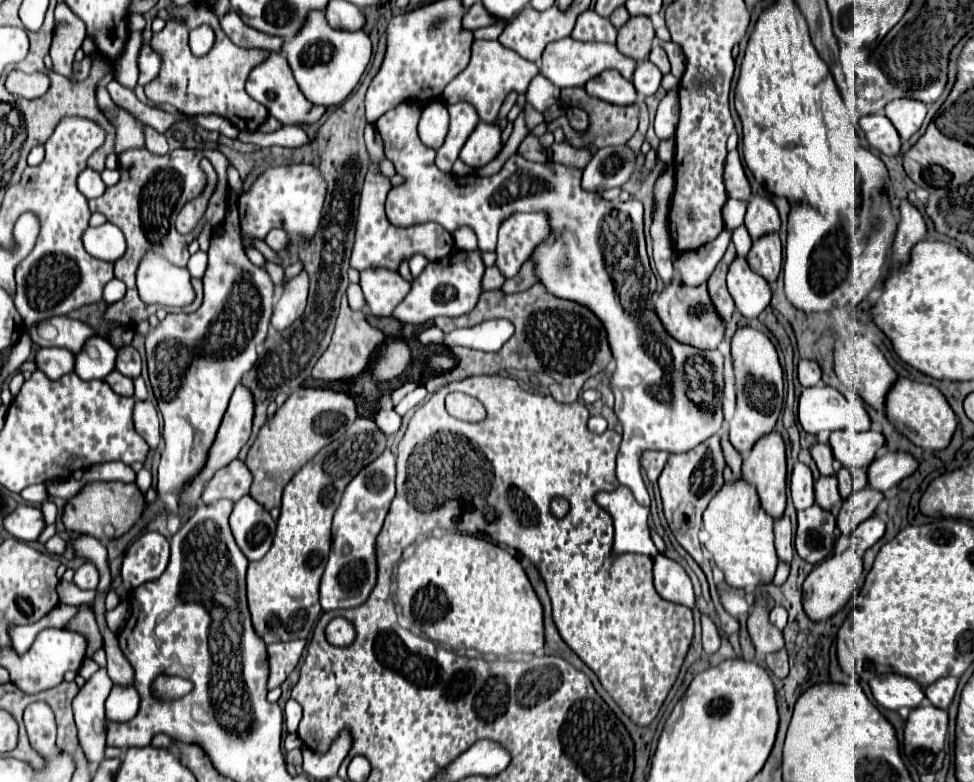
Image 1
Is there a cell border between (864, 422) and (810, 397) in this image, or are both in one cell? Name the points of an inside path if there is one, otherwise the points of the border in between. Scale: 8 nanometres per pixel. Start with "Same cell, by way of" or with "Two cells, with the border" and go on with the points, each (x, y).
Same cell, by way of (836, 413)

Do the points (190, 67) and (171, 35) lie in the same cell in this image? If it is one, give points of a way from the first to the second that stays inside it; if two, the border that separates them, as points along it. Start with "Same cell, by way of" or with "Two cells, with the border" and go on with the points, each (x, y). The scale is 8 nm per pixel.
Same cell, by way of (186, 49)

